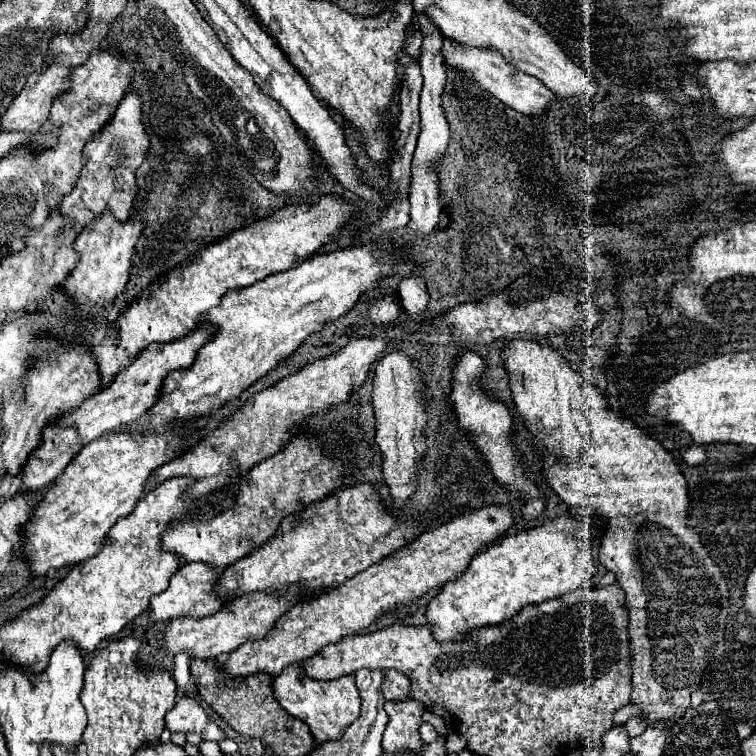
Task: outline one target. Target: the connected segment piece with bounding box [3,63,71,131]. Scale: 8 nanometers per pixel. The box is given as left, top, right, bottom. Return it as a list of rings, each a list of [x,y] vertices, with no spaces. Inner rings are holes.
[[[51,67],[27,79],[27,87],[13,99],[7,115],[3,115],[3,129],[7,131],[39,131],[49,119],[51,105],[71,85],[71,67]]]

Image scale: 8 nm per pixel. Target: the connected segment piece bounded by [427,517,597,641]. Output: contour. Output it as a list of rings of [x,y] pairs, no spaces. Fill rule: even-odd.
[[[557,517],[531,531],[521,531],[515,535],[501,537],[499,541],[495,541],[495,545],[489,545],[487,551],[481,551],[471,559],[461,579],[443,585],[439,595],[429,601],[427,623],[433,627],[433,635],[439,641],[465,639],[469,631],[473,631],[475,627],[509,621],[525,605],[543,603],[547,599],[555,599],[561,597],[563,593],[579,589],[585,581],[591,581],[593,575],[597,573],[593,555],[585,549],[585,541],[589,541],[589,537],[591,537],[591,529],[583,517]]]

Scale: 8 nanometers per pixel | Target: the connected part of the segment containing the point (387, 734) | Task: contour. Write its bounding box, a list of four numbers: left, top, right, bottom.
[383,699,425,755]

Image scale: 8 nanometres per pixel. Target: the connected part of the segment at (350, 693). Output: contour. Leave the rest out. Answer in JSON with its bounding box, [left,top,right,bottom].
[271,663,359,743]

